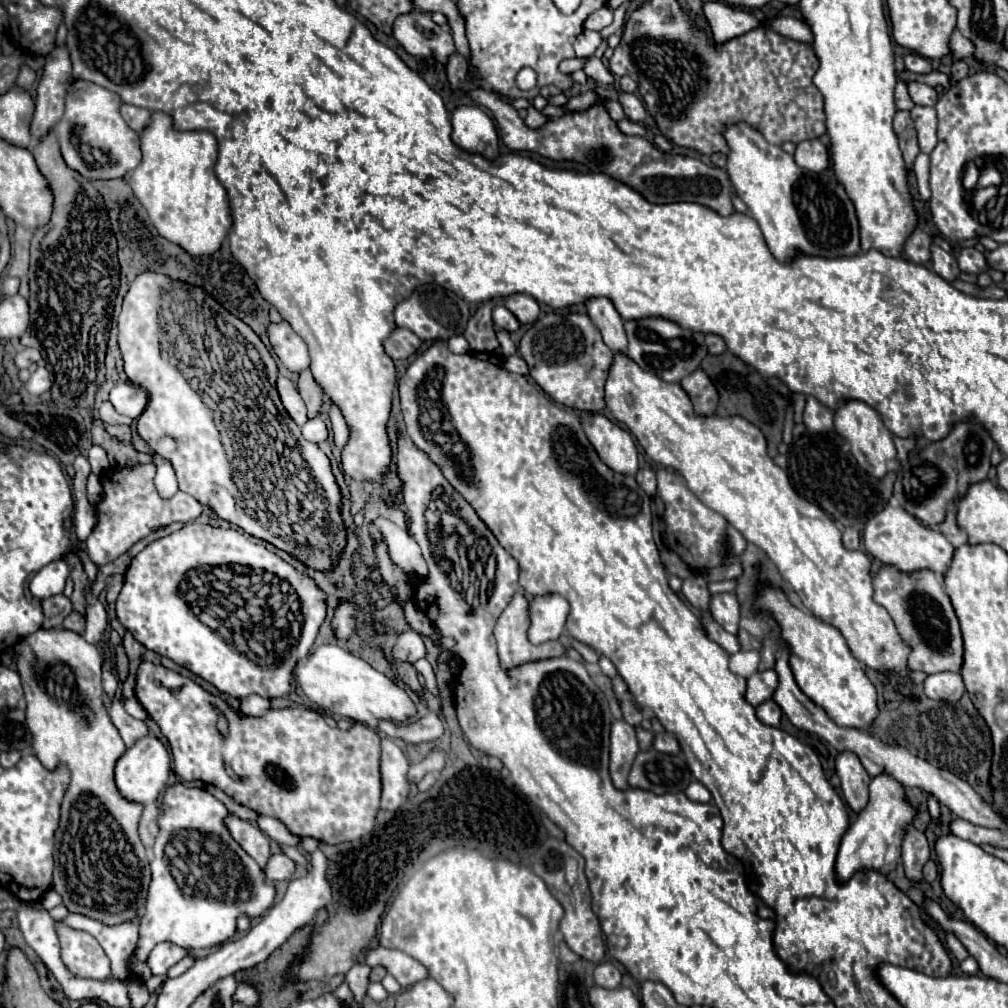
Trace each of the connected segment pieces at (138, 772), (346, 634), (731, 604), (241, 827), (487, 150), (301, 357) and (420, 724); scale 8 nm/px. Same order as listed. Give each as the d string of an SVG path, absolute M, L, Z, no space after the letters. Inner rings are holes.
M152 734L144 736L132 748L128 748L120 756L120 760L116 762L116 768L114 768L114 780L116 780L118 792L122 794L122 798L126 798L130 802L138 802L144 808L142 816L140 816L140 822L138 822L138 832L140 832L142 844L146 848L152 848L154 840L158 836L158 816L162 814L162 804L160 804L158 798L168 784L168 774L170 774L168 752L162 746L162 742Z
M342 602L336 610L336 616L332 620L332 626L336 630L336 636L340 640L348 640L354 632L354 616L356 616L356 606L350 602Z
M716 594L710 600L712 618L730 634L738 634L738 622L740 622L740 606L734 594Z
M236 816L226 818L226 828L234 836L234 840L242 846L246 854L250 854L262 870L266 870L266 860L270 858L270 842L268 836L252 822L240 820Z
M458 106L452 112L452 140L468 152L480 152L486 158L498 156L498 134L494 122L478 106Z
M282 320L280 324L270 324L268 336L274 354L290 372L302 372L310 366L306 342L290 328L288 322Z
M428 712L426 716L410 724L396 724L390 720L380 720L378 730L386 734L388 738L400 738L404 742L424 742L424 740L434 740L442 736L444 726L434 712Z

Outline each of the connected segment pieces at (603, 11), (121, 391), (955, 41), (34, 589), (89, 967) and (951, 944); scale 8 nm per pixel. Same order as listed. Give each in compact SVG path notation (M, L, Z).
M600 8L598 12L594 12L588 20L586 20L586 28L588 30L602 30L602 28L606 28L606 26L610 26L612 24L612 10L610 8Z
M122 382L112 388L109 400L114 404L116 412L130 416L130 418L138 418L142 414L142 410L146 408L148 396L146 396L144 388L136 386L132 382Z
M954 30L950 34L950 54L954 60L962 60L962 58L970 58L974 54L974 44L970 40L966 40L958 30Z
M64 560L50 562L36 572L36 576L30 582L30 592L38 598L50 598L54 594L62 594L68 576L70 568Z
M56 922L56 934L62 946L62 962L72 974L100 982L108 980L110 958L94 936L74 930L62 922Z
M944 932L944 934L946 934L944 935L946 946L949 951L952 952L956 960L961 962L966 959L969 954L962 943L956 938L956 936L948 932Z

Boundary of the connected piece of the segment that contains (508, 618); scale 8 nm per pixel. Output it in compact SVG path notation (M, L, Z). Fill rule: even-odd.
M514 594L510 604L500 614L494 638L498 642L498 658L504 670L514 670L518 664L550 660L564 656L564 646L560 642L548 642L534 646L528 636L528 600L522 594Z

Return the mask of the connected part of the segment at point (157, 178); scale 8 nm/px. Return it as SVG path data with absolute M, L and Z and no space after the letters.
M154 112L150 124L140 134L142 162L130 176L130 186L140 204L146 208L158 234L178 246L182 246L192 256L204 256L216 252L226 238L232 220L228 214L228 196L224 186L214 174L214 164L218 158L218 142L212 132L206 130L176 130L172 116L166 112Z

